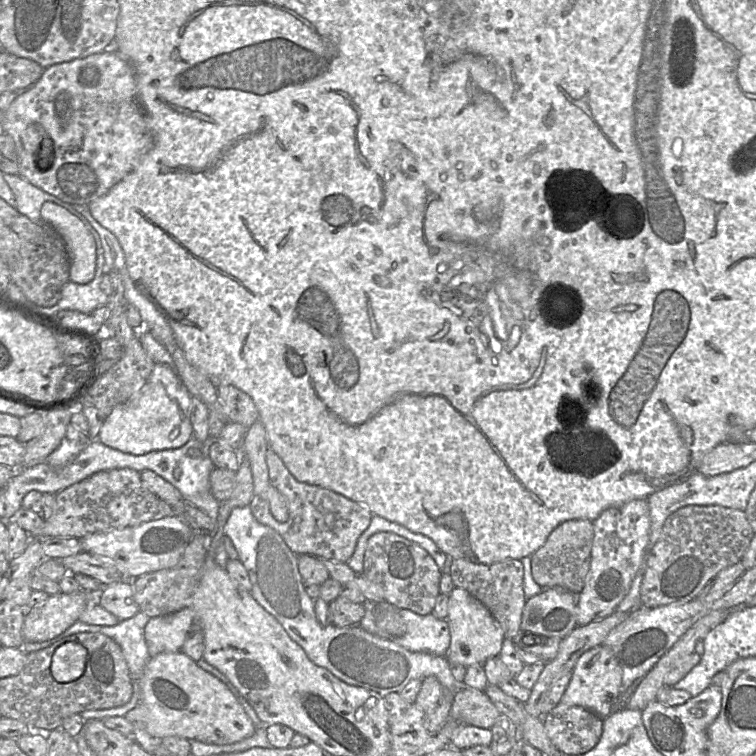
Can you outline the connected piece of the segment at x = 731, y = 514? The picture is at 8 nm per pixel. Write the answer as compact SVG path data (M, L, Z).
M688 505L670 514L646 559L641 606L658 607L695 599L723 569L740 562L754 536L742 510L718 505Z

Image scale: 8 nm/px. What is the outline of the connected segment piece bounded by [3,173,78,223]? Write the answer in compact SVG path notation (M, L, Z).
M4 173L4 180L13 192L16 210L22 215L29 218L34 223L42 223L40 210L44 202L52 202L58 204L71 211L72 214L78 216L74 211L73 205L66 203L59 198L44 192L40 188L32 185L19 175L11 175Z

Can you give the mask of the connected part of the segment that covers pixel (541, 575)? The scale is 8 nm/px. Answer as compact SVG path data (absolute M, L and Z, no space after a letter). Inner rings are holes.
M568 520L558 525L544 545L531 555L531 571L535 582L543 589L562 588L579 595L590 569L593 537L591 520Z

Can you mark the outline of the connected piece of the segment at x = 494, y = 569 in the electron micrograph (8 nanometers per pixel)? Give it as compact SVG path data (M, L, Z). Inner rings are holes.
M453 559L450 576L454 587L465 589L490 611L499 622L504 638L512 639L518 634L526 602L523 588L524 566L521 559L506 559L494 564Z

